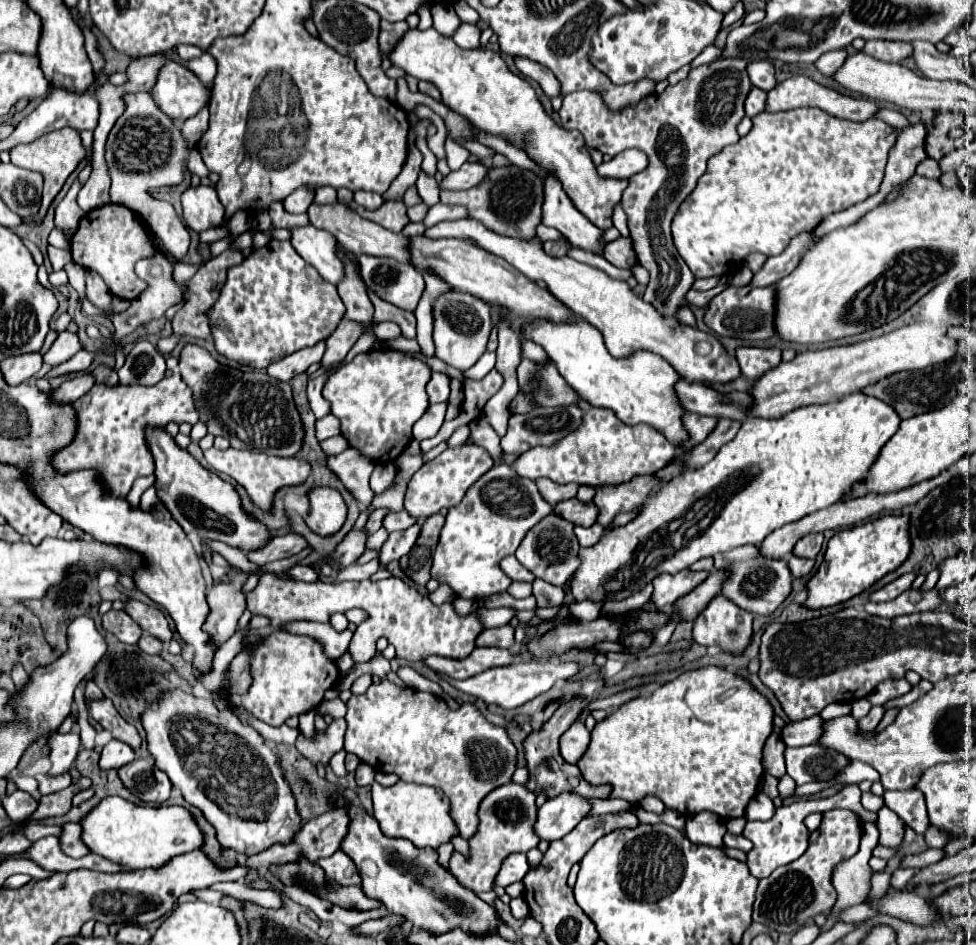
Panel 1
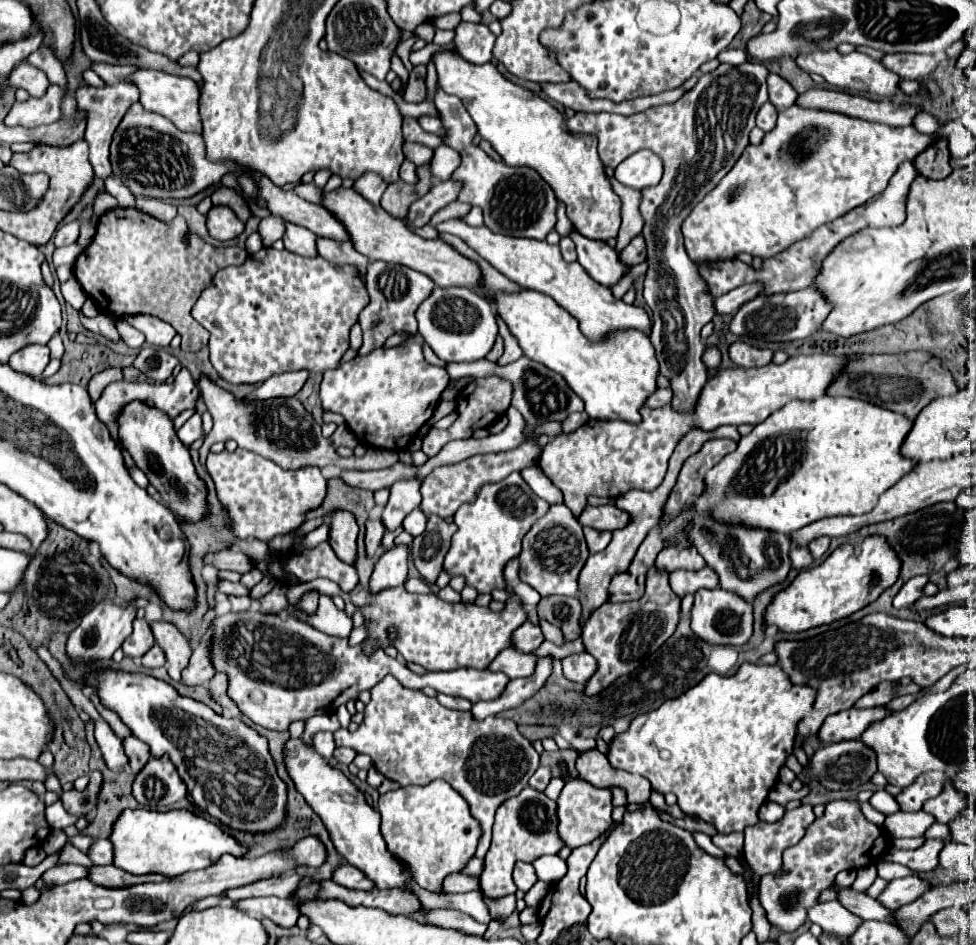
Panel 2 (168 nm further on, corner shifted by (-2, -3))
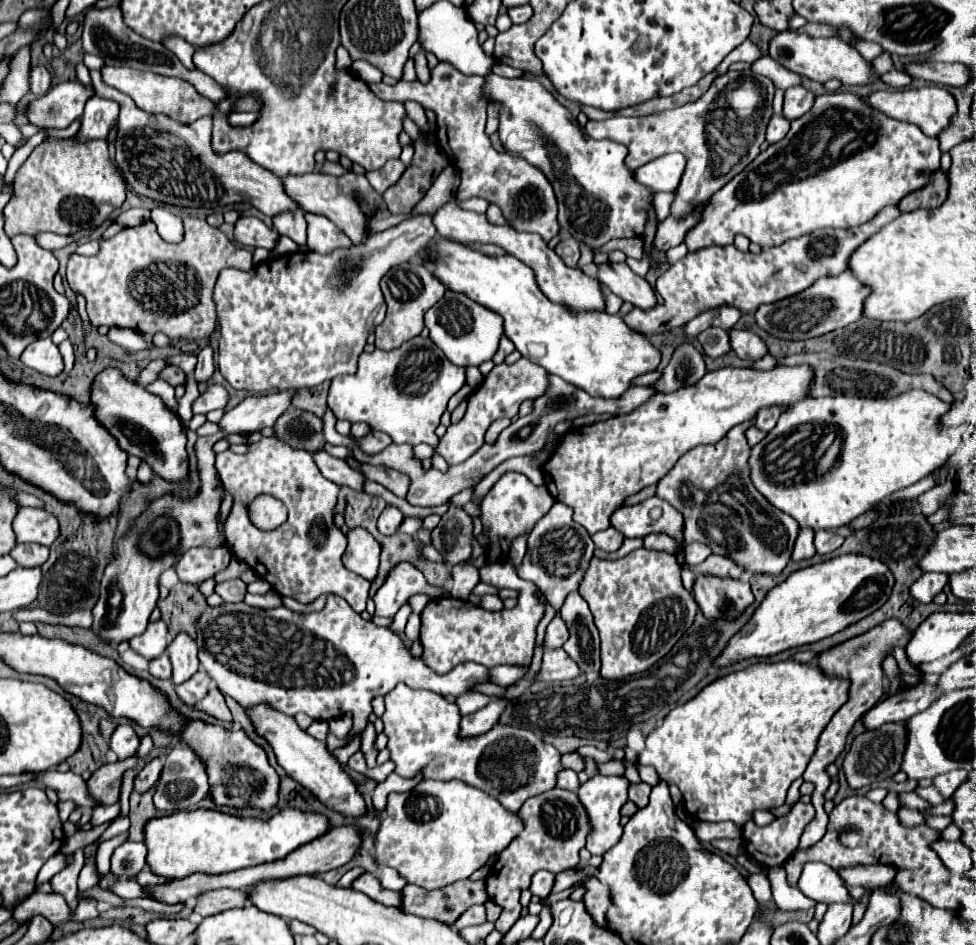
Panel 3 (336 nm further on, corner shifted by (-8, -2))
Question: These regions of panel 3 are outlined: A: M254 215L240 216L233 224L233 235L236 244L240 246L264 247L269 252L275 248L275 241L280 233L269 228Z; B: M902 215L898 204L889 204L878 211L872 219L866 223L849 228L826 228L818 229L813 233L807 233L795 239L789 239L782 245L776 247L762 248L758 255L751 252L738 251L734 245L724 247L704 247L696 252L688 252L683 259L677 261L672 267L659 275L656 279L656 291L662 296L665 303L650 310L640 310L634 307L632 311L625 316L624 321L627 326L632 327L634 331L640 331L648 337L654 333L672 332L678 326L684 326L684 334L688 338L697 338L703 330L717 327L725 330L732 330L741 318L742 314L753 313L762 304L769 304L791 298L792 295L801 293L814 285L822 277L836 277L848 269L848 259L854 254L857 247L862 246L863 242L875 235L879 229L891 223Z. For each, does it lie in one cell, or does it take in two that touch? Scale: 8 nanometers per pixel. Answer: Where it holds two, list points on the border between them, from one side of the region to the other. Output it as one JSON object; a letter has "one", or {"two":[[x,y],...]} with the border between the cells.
{"A":"one","B":{"two":[[742,313],[733,305],[714,306],[697,314],[683,325]]}}

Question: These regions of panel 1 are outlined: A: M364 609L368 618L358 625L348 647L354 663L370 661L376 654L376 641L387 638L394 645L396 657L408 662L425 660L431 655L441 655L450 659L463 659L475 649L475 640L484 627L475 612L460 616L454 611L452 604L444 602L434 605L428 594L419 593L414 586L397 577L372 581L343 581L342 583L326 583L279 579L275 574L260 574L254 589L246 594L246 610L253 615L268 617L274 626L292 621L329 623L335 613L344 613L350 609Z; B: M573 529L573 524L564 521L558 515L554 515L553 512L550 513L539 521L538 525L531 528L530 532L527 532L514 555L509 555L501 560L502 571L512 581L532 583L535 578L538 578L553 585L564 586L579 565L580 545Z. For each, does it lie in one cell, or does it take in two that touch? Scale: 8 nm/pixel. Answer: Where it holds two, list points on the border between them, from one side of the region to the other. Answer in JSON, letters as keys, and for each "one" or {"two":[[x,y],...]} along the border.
{"A":"one","B":{"two":[[514,554],[524,565],[536,577]]}}

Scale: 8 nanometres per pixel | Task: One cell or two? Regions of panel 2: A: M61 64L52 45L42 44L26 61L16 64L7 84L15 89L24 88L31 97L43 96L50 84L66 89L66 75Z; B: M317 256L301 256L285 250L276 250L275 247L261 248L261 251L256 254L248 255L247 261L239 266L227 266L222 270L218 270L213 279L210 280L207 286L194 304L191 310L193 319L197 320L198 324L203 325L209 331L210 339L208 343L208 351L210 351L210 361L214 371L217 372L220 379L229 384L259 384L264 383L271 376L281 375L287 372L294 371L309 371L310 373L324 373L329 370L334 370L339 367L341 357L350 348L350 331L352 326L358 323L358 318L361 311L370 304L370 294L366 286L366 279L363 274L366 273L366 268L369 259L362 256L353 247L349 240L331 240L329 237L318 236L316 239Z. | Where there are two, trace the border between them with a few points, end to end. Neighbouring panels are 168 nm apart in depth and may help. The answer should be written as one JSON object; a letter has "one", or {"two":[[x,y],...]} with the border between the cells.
{"A":{"two":[[26,61],[38,67],[50,83]]},"B":{"two":[[318,255],[323,255],[335,264],[353,264],[362,274]]}}

